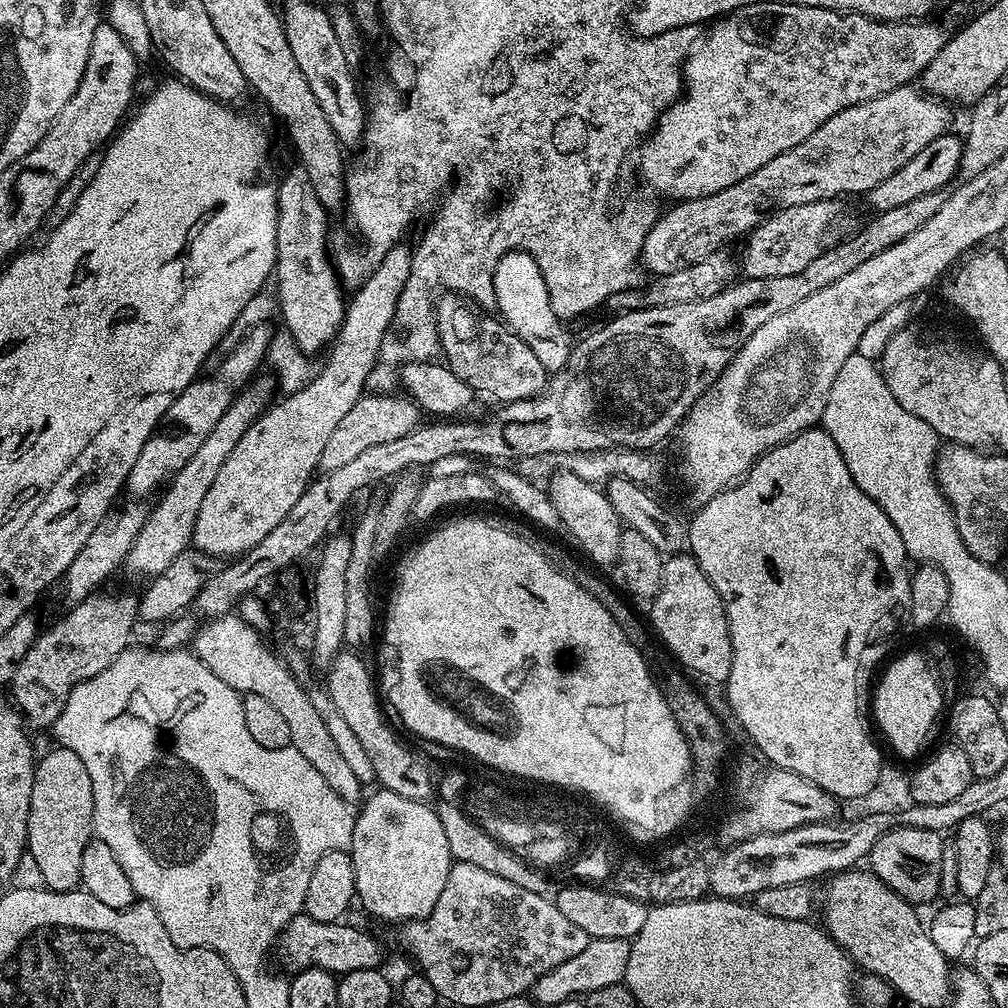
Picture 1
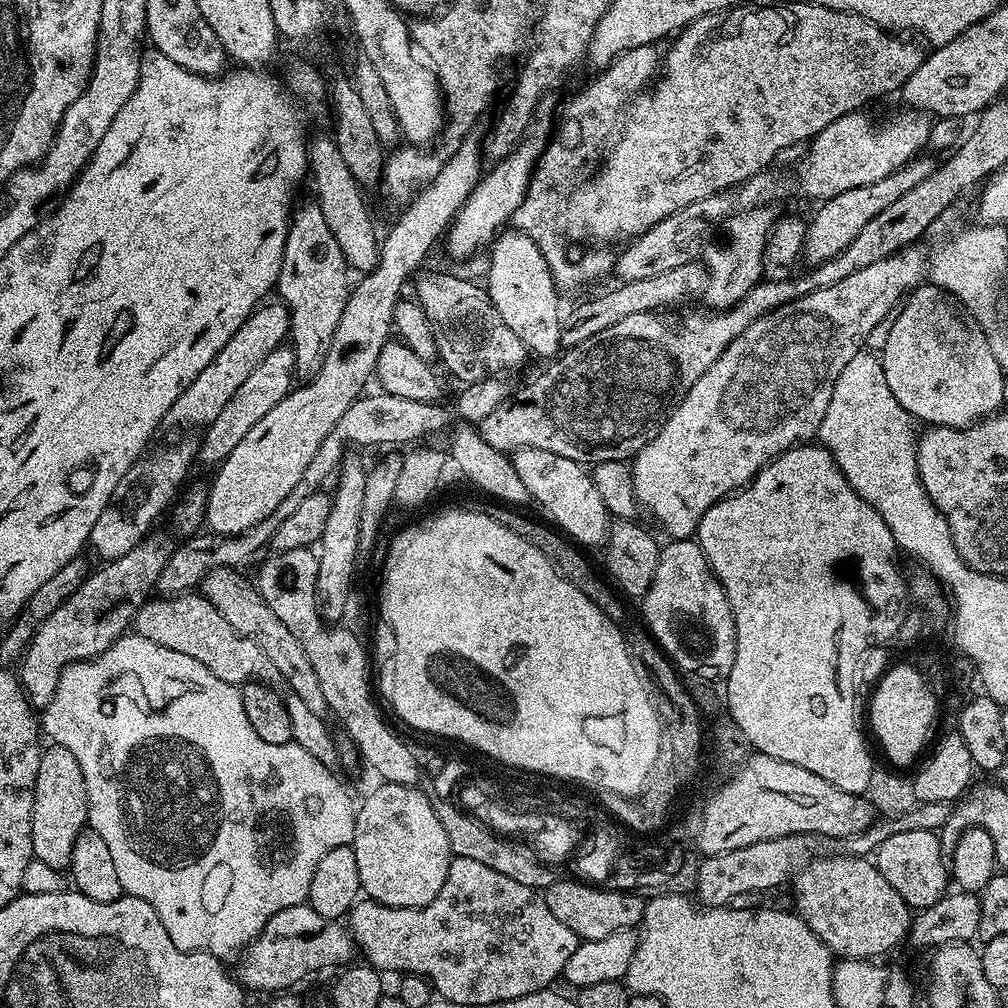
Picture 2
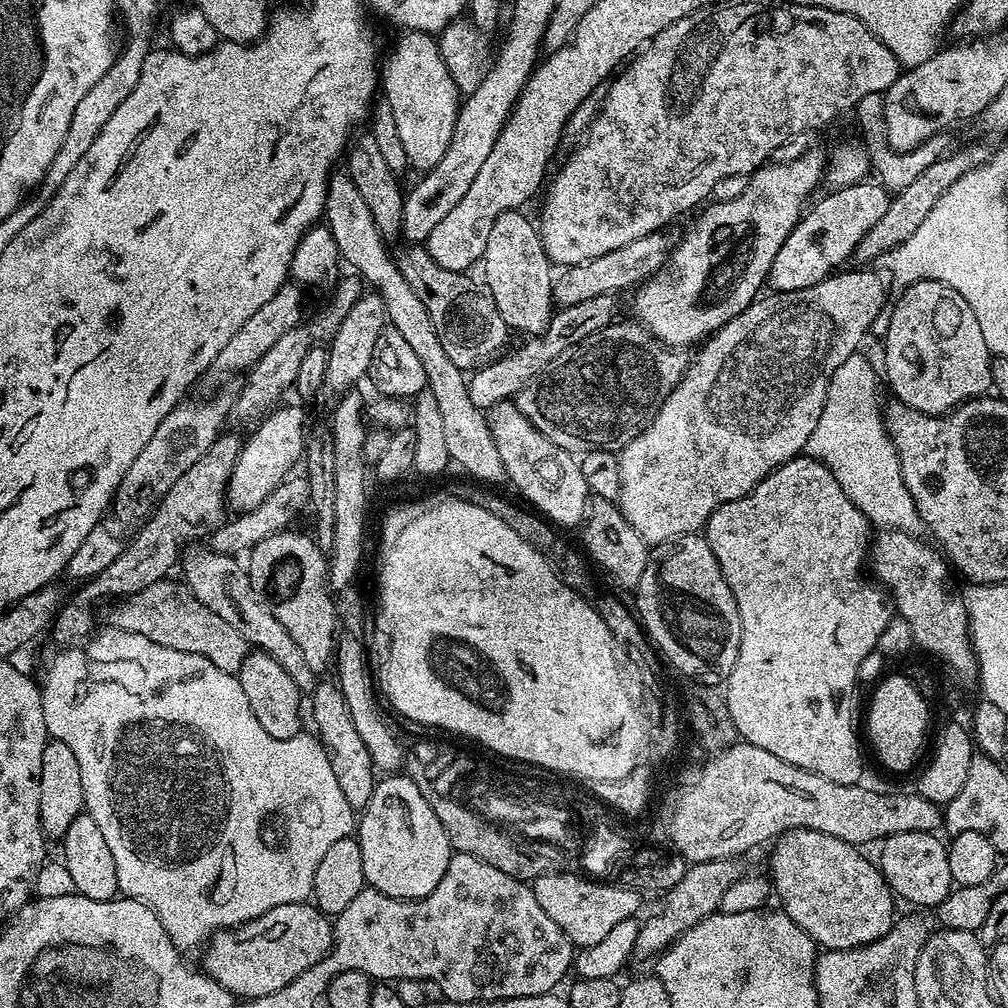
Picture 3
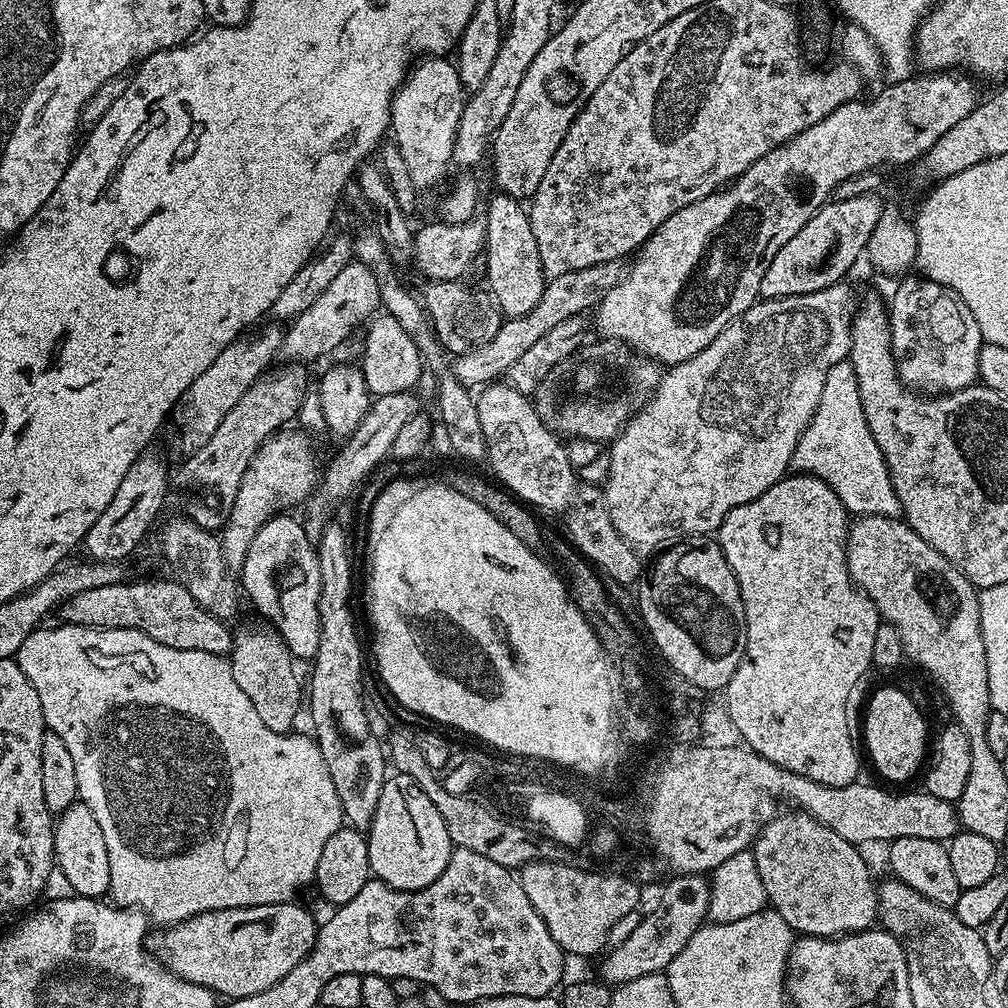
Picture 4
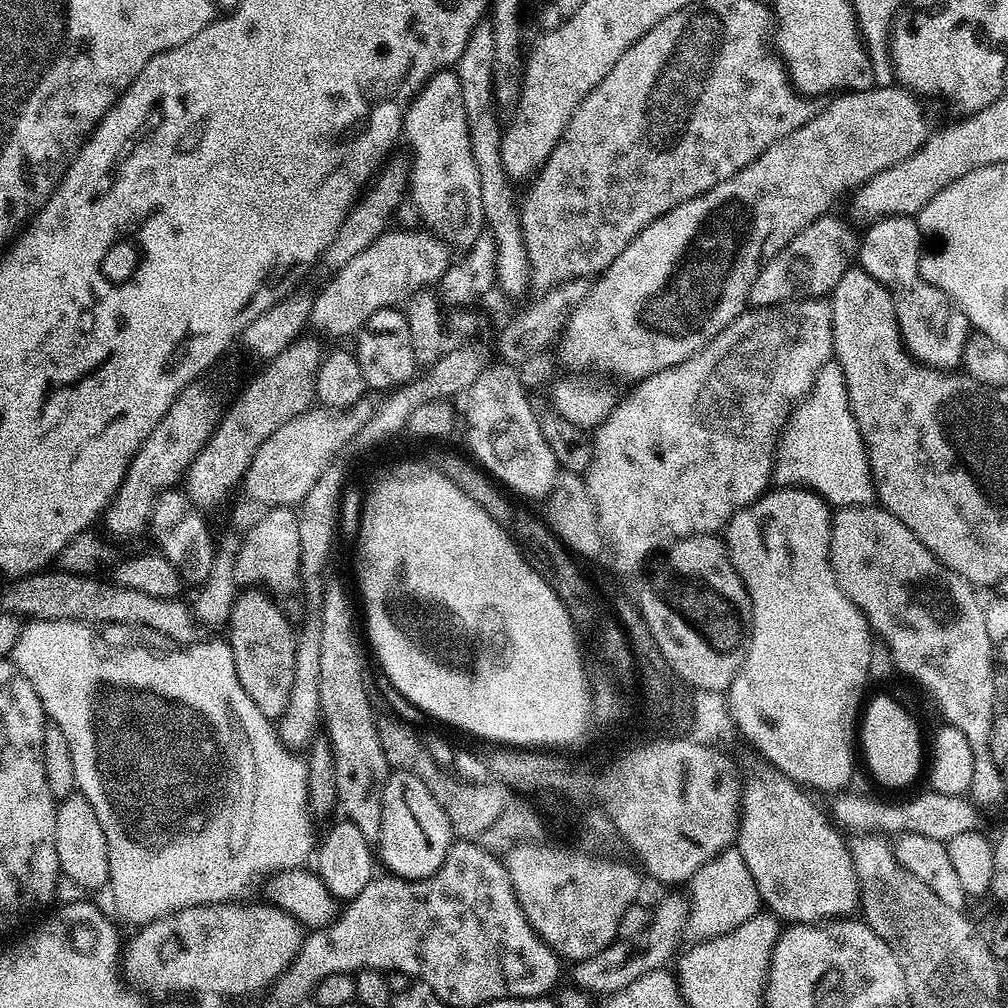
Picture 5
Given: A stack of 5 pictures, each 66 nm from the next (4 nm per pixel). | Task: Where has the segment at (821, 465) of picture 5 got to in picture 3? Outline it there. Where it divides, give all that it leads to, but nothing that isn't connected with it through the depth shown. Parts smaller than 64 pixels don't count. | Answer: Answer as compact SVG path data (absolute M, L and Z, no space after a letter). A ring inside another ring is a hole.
M863 354L853 356L844 367L834 370L826 406L822 406L822 418L818 418L818 426L814 426L814 434L810 434L804 452L825 464L830 474L838 478L838 486L842 486L846 498L862 510L869 525L890 532L916 534L921 531L918 506L914 506L914 498L910 498L910 490L902 478L900 458L888 436L882 404L880 408L876 372Z

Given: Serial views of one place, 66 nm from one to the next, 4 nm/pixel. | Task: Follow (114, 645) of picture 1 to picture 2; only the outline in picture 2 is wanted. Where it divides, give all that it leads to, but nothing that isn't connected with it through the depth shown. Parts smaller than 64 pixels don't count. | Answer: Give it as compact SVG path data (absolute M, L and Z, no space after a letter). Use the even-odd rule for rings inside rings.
M153 531L145 536L142 542L138 542L138 546L130 550L130 554L122 554L122 558L107 561L100 566L104 568L98 569L97 572L95 569L84 579L82 586L78 586L78 590L74 590L74 594L66 598L66 602L62 602L62 606L58 606L58 610L54 610L54 614L50 614L50 618L46 618L46 622L38 626L38 630L32 636L30 646L24 651L23 660L18 665L20 685L24 688L24 693L28 695L33 709L43 710L48 707L49 702L54 698L58 678L65 668L69 668L80 660L93 660L95 656L100 656L115 640L120 639L129 631L137 609L149 599L150 593L156 587L159 575L162 574L166 562L169 562L177 545L177 538L172 537L170 533Z

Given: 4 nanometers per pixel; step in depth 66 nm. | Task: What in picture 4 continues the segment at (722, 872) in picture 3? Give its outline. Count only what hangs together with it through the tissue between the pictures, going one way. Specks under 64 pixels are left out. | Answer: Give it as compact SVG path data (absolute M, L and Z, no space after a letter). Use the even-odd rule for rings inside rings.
M676 874L673 880L660 892L660 901L652 908L652 916L645 915L638 922L638 927L626 942L611 947L612 953L600 964L599 979L609 986L619 986L642 978L642 974L664 972L682 954L682 946L708 918L711 890L710 880L704 874Z

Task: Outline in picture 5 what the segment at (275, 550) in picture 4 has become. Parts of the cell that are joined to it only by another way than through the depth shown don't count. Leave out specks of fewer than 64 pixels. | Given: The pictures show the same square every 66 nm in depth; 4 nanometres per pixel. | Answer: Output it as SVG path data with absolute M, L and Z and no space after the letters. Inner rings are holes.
M291 507L269 508L264 513L262 522L253 525L243 533L236 566L242 573L245 585L259 586L267 590L277 601L283 602L285 613L292 614L296 608L292 599L295 596L299 597L302 592L301 558L302 546L298 544L296 512Z

